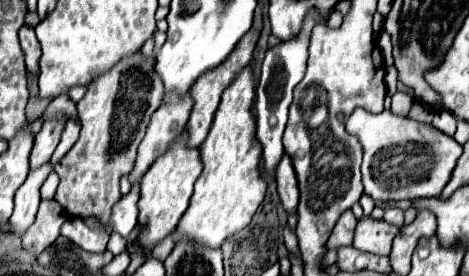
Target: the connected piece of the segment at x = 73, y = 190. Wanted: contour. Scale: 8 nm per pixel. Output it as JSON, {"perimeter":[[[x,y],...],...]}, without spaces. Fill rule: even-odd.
{"perimeter":[[[142,51],[118,61],[110,73],[94,77],[86,95],[76,103],[78,119],[82,123],[80,139],[54,165],[54,171],[60,177],[54,199],[72,217],[96,217],[106,231],[112,233],[112,207],[122,197],[120,177],[130,175],[136,161],[136,149],[144,139],[152,113],[162,103],[162,95],[162,79],[154,73],[154,55],[144,55]]]}

